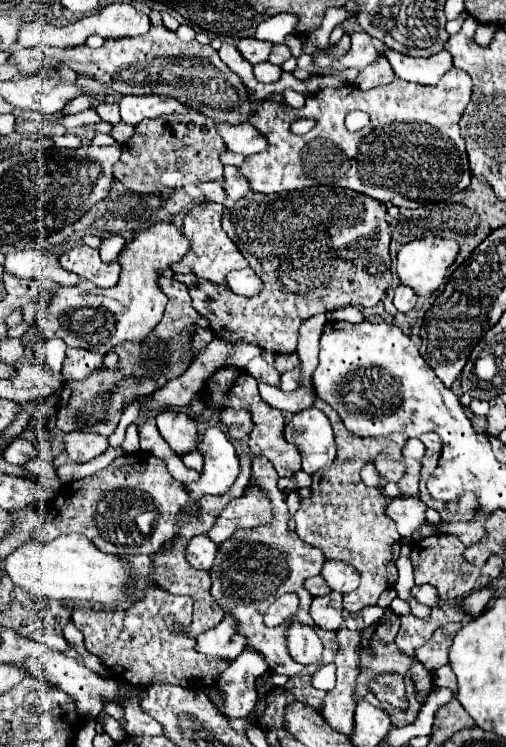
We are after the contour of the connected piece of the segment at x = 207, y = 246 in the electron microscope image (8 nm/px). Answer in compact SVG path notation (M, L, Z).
M203 203L203 205L195 205L183 223L183 235L189 241L189 251L187 255L175 263L171 269L175 273L193 273L201 279L207 279L218 284L227 286L225 277L231 271L243 269L249 265L247 259L241 255L241 251L231 243L231 239L227 237L227 233L221 227L221 217L223 217L225 207L219 203Z

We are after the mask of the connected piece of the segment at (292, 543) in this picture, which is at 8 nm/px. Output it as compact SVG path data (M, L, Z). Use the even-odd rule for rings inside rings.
M255 457L253 459L253 479L251 483L257 483L259 487L265 487L269 499L273 499L273 513L275 519L271 525L265 527L255 527L255 529L245 529L237 531L231 539L219 545L219 553L213 565L213 571L209 571L213 587L211 593L217 599L217 603L223 607L225 613L233 613L237 619L237 631L247 637L247 647L261 651L269 663L269 671L277 671L279 675L313 675L319 667L333 663L336 653L339 651L337 642L337 631L323 631L312 621L309 610L312 601L308 601L306 595L311 595L304 587L305 577L321 575L321 567L325 563L323 553L317 547L311 547L309 543L303 543L295 531L287 527L289 523L289 509L285 505L285 495L277 489L277 471L265 457ZM273 585L279 585L277 591L271 591ZM285 591L295 592L300 600L300 608L296 619L308 624L319 635L319 639L324 644L319 663L315 665L301 665L297 663L289 651L287 651L287 639L285 639L285 629L269 629L263 623L263 615L269 607L269 601L275 601L281 597Z

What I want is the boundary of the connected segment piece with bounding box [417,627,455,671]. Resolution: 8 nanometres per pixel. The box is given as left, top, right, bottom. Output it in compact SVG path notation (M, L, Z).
M445 627L439 629L439 633L433 635L433 639L421 647L421 651L417 651L417 659L421 659L421 663L429 669L435 671L443 665L447 665L447 653L451 649L455 635L445 635Z

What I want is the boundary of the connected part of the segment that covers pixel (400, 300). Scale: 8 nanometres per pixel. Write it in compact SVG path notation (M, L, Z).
M399 285L395 289L395 299L393 299L393 305L397 307L399 313L409 313L417 303L417 295L411 291L411 287L407 285Z

